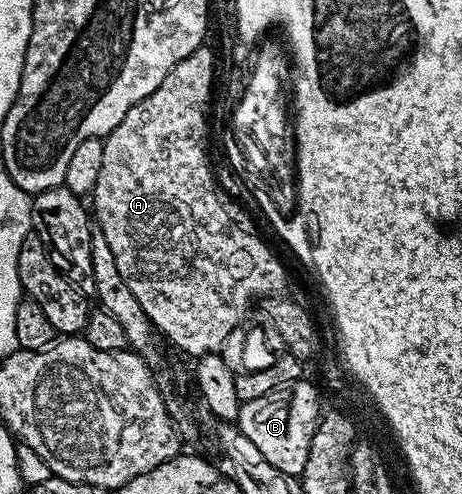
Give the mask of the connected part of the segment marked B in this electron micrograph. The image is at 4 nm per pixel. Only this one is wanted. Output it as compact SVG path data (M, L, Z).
M297 379L279 391L256 397L256 401L243 403L236 420L244 437L248 437L248 441L252 441L252 445L256 445L260 453L264 453L264 461L268 461L268 465L276 465L280 473L288 473L295 477L301 476L304 469L320 416L318 391L308 379Z

